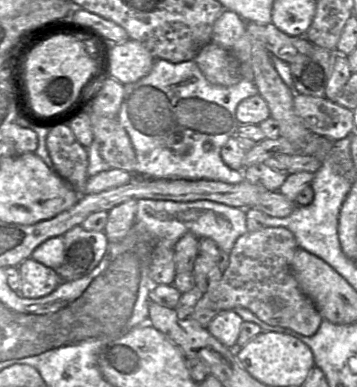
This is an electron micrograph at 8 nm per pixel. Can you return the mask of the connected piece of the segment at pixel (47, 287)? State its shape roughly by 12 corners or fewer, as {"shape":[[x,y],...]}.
{"shape":[[32,258],[18,269],[19,294],[36,299],[61,282],[55,269]]}

